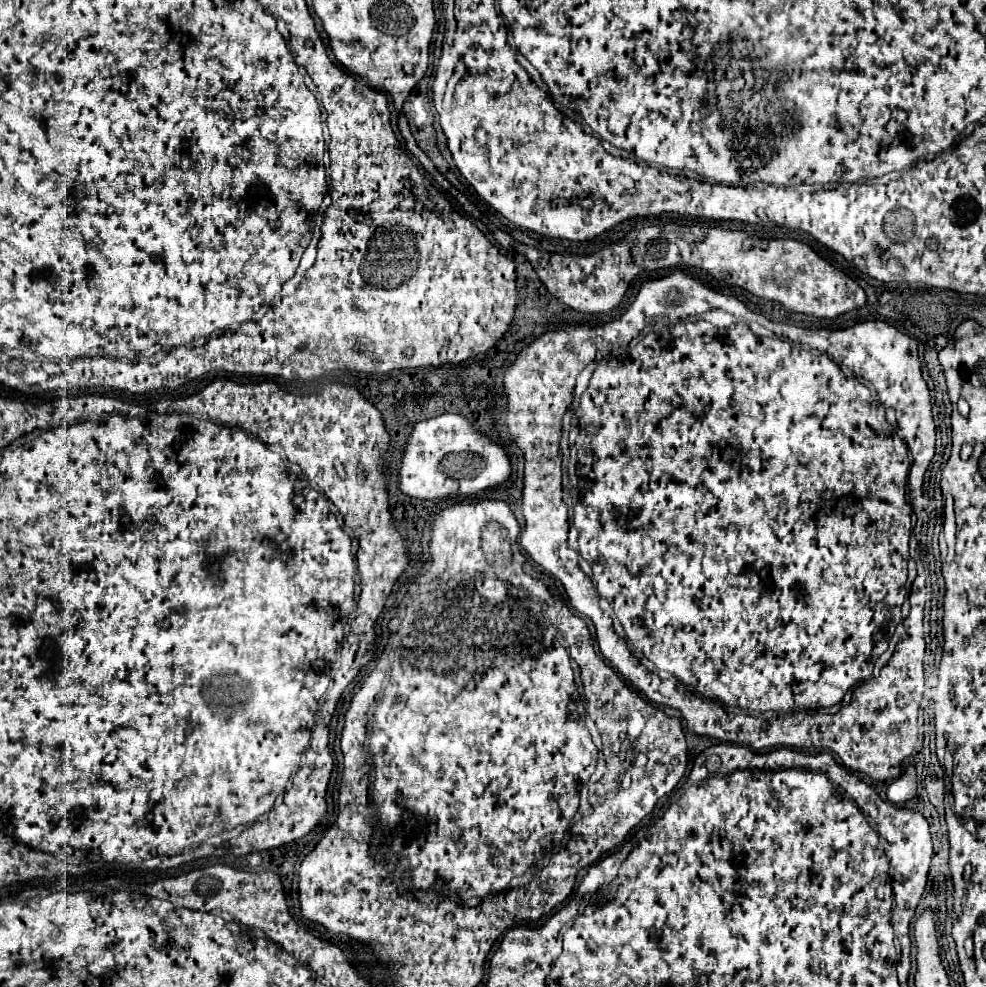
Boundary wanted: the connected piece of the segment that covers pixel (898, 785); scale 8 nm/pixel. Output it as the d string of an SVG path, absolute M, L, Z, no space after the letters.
M909 765L903 775L899 779L895 779L889 789L887 789L887 799L893 805L905 805L907 801L913 801L917 795L917 775L915 775L915 767Z

